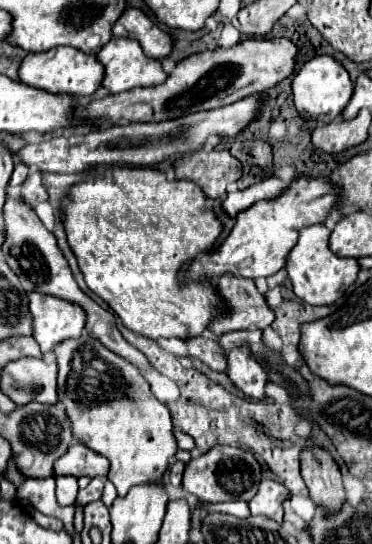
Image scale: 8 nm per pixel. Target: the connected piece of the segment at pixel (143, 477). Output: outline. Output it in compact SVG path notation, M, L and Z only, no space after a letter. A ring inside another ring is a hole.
M92 337L66 339L64 343L56 345L54 353L58 359L58 399L62 405L66 405L66 413L68 413L68 419L72 423L72 433L86 447L90 447L96 453L110 459L108 479L116 485L118 495L124 497L132 485L162 479L162 475L168 467L168 459L176 453L176 439L172 435L170 411L166 405L162 405L152 395L150 383L144 379L144 375L134 365L130 365L126 359L108 351L102 343L94 343ZM72 393L112 393L114 397L100 401L96 405L82 405L80 401L70 397Z

